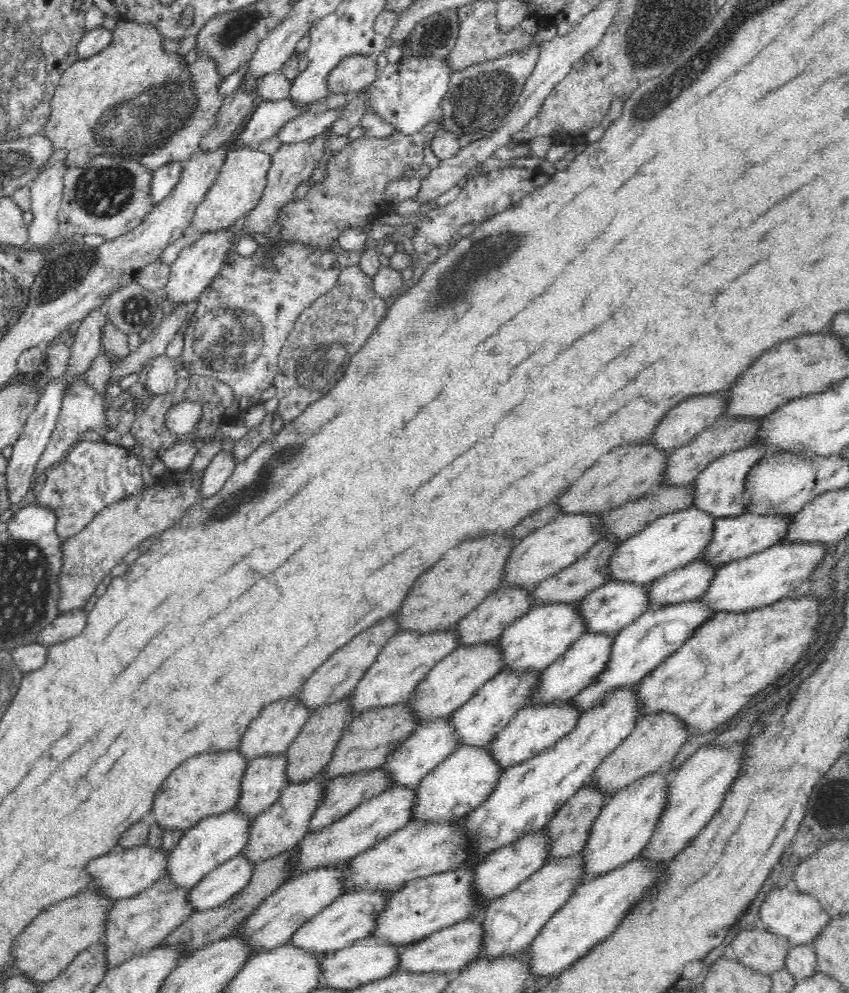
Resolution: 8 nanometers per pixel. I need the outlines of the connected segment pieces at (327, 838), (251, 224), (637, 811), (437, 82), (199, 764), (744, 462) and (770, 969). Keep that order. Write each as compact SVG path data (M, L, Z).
M401 786L390 787L374 798L370 798L369 801L353 808L339 821L326 825L318 831L307 832L294 846L295 853L289 858L285 880L290 881L298 874L305 874L308 870L343 863L355 854L374 846L387 834L410 822L409 806L414 799L415 789L401 788Z
M327 132L307 139L305 142L296 144L282 145L276 154L272 157L272 166L268 172L268 184L264 190L264 194L258 201L258 204L247 212L242 222L243 236L254 236L254 234L266 234L272 226L278 221L278 212L282 212L282 208L294 201L294 192L300 186L301 182L310 179L312 170L316 170L317 163L324 154L329 139Z
M667 769L640 778L632 782L630 786L622 788L620 792L616 792L614 796L605 798L579 854L581 875L575 880L578 885L622 868L639 856L665 805L665 794L669 781Z
M432 56L405 58L401 62L388 63L378 78L362 90L365 108L380 120L390 124L398 134L412 136L439 117L441 102L449 90L452 73L444 59Z
M237 749L218 754L200 754L182 762L158 788L152 800L152 816L162 829L189 829L204 818L218 816L235 808L239 797L239 780L248 762Z
M752 443L742 450L736 450L724 454L706 466L698 476L694 478L694 502L692 508L712 517L712 519L724 519L727 517L738 517L745 514L744 482L746 474L752 465L755 465L766 454L766 450Z
M752 929L738 932L728 949L729 954L746 968L770 977L774 971L785 968L785 956L790 947L786 936L766 929Z

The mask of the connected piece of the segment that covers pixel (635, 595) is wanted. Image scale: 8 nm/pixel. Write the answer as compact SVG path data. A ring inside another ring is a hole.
M607 582L589 592L577 605L577 612L584 621L584 629L588 634L607 634L614 636L620 630L635 622L647 608L645 586L625 584L625 582Z

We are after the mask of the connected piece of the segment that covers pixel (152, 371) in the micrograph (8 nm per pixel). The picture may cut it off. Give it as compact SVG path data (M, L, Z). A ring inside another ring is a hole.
M165 354L155 358L144 371L146 386L153 396L172 393L180 380L177 370L174 369L173 360Z

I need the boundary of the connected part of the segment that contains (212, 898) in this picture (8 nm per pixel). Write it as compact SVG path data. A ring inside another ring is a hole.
M240 853L211 870L200 882L187 889L185 904L194 912L220 906L247 885L252 869L253 865Z

